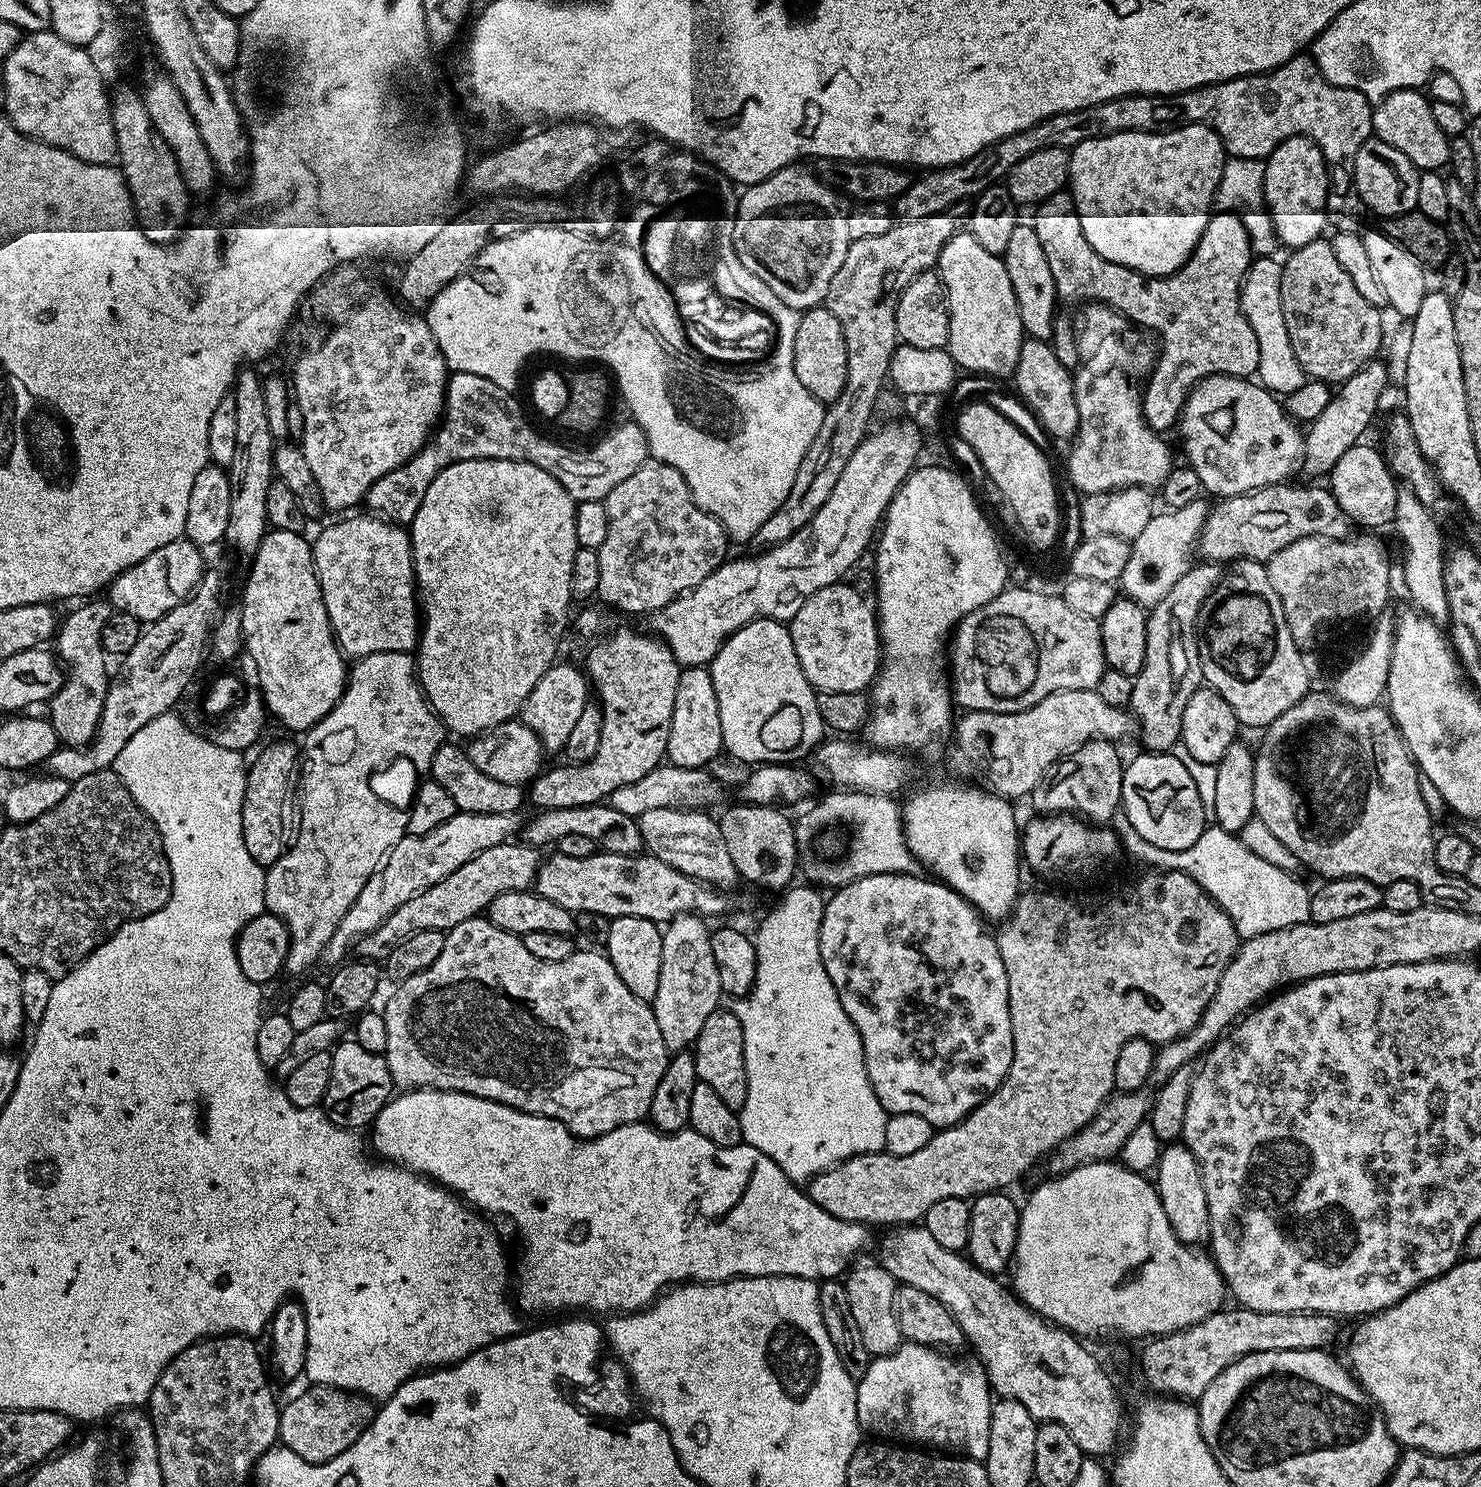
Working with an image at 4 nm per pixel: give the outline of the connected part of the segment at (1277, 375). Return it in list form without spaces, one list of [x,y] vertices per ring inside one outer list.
[[[1257,257],[1244,276],[1240,288],[1240,305],[1251,330],[1258,339],[1259,362],[1256,376],[1259,383],[1276,396],[1285,396],[1298,390],[1308,377],[1294,355],[1282,311],[1281,270],[1283,263],[1275,257]]]

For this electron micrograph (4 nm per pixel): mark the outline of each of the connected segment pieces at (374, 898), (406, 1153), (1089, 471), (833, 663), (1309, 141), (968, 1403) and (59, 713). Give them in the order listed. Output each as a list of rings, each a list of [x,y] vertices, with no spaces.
[[[457,812],[454,818],[450,818],[450,821],[444,822],[430,834],[405,835],[388,852],[384,863],[367,879],[355,904],[350,906],[350,910],[343,915],[334,934],[330,936],[330,941],[323,948],[321,961],[332,964],[331,966],[343,963],[351,947],[353,949],[366,933],[373,932],[385,918],[389,917],[402,903],[409,901],[415,893],[448,877],[482,850],[507,843],[513,837],[512,834],[517,835],[522,826],[520,818],[517,813],[476,815],[473,812]]]
[[[418,1088],[401,1091],[389,1100],[387,1106],[372,1121],[371,1132],[370,1148],[373,1153],[376,1151],[380,1155],[377,1157],[409,1168],[411,1172],[431,1178],[437,1184],[443,1184],[449,1192],[461,1197],[465,1204],[481,1214],[487,1214],[489,1217],[512,1216],[517,1230],[520,1231],[520,1240],[524,1243],[524,1253],[520,1256],[520,1285],[516,1288],[516,1296],[514,1288],[514,1300],[521,1313],[560,1312],[563,1308],[589,1308],[592,1312],[612,1312],[608,1314],[639,1312],[673,1286],[685,1282],[718,1284],[722,1280],[734,1280],[741,1276],[797,1276],[820,1282],[834,1280],[849,1271],[850,1265],[857,1259],[855,1256],[868,1244],[869,1229],[865,1225],[851,1224],[822,1210],[822,1206],[815,1204],[803,1187],[789,1180],[773,1160],[762,1154],[762,1150],[743,1142],[738,1146],[714,1146],[710,1138],[702,1138],[702,1134],[692,1131],[691,1127],[683,1128],[675,1134],[661,1134],[651,1123],[637,1122],[618,1126],[606,1134],[583,1140],[567,1128],[558,1126],[555,1120],[545,1120],[529,1112],[520,1112],[516,1108],[499,1104],[496,1100],[478,1098],[469,1092]]]
[[[1124,344],[1111,345],[1112,356],[1124,368],[1119,368],[1112,361],[1108,350],[1097,352],[1096,356],[1083,361],[1075,369],[1072,385],[1078,406],[1078,426],[1071,441],[1072,453],[1068,456],[1068,476],[1080,494],[1093,492],[1115,492],[1117,488],[1155,489],[1164,483],[1166,474],[1174,466],[1172,452],[1168,444],[1140,417],[1140,388],[1136,385],[1135,376],[1139,372],[1149,371],[1153,363],[1153,353],[1144,348],[1136,348],[1131,352]]]
[[[848,582],[822,586],[794,614],[788,624],[788,633],[794,642],[794,654],[802,666],[802,674],[817,692],[850,694],[864,692],[880,671],[882,645],[876,609]]]
[[[1311,135],[1291,136],[1276,146],[1276,149],[1263,161],[1265,166],[1264,203],[1272,217],[1273,228],[1279,243],[1291,250],[1306,246],[1306,242],[1314,242],[1325,235],[1328,228],[1328,163],[1324,161],[1322,150]]]
[[[902,1342],[892,1352],[887,1352],[884,1356],[877,1356],[869,1359],[866,1374],[858,1381],[856,1386],[856,1417],[861,1429],[865,1433],[873,1432],[873,1437],[879,1438],[884,1442],[903,1442],[908,1446],[932,1446],[937,1444],[937,1449],[951,1450],[956,1454],[963,1454],[969,1460],[982,1462],[988,1457],[990,1450],[990,1414],[994,1403],[994,1393],[988,1383],[988,1376],[984,1369],[977,1366],[971,1359],[968,1360],[947,1360],[943,1351],[927,1348],[924,1344],[909,1344]]]
[[[96,599],[77,603],[80,605],[65,620],[63,617],[59,621],[54,637],[54,652],[65,671],[64,684],[47,705],[46,719],[54,726],[54,734],[61,745],[69,748],[85,748],[92,741],[108,693],[110,668],[108,672],[104,665],[106,657],[102,650],[102,626],[106,626],[106,618],[110,618],[114,609],[107,599]]]

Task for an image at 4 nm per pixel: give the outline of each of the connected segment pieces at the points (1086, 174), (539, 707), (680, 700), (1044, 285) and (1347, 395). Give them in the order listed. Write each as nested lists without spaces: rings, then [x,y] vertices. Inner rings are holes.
[[[1189,122],[1178,128],[1170,128],[1167,132],[1119,132],[1102,138],[1090,138],[1070,149],[1069,156],[1072,157],[1069,160],[1067,157],[1066,167],[1074,210],[1080,215],[1080,225],[1082,226],[1082,234],[1086,234],[1086,242],[1090,242],[1090,246],[1099,256],[1118,266],[1126,266],[1133,272],[1141,272],[1144,276],[1169,276],[1171,272],[1177,272],[1188,261],[1194,246],[1198,246],[1198,238],[1202,238],[1202,230],[1206,230],[1208,225],[1209,215],[1214,208],[1213,196],[1219,179],[1222,177],[1226,161],[1224,144],[1213,128]]]
[[[557,662],[546,670],[546,674],[542,674],[542,678],[538,678],[538,686],[530,690],[522,709],[522,719],[543,742],[545,753],[559,753],[589,702],[590,681],[587,675],[572,664]]]
[[[704,666],[684,668],[678,678],[678,694],[674,694],[667,763],[675,767],[703,769],[716,755],[721,755],[723,747],[722,718],[718,718],[718,694],[714,694],[712,673]]]
[[[1018,222],[1014,226],[1002,259],[1006,274],[1010,274],[1010,286],[1014,286],[1014,298],[1018,302],[1018,314],[1025,333],[1034,340],[1051,341],[1052,329],[1058,319],[1054,274],[1050,274],[1046,250],[1042,250],[1042,241],[1031,223]]]
[[[1374,358],[1369,364],[1364,364],[1362,370],[1358,370],[1358,374],[1339,385],[1333,391],[1330,402],[1326,402],[1326,410],[1322,410],[1322,414],[1318,414],[1318,418],[1314,418],[1303,433],[1302,472],[1304,468],[1308,476],[1327,477],[1334,462],[1338,462],[1338,458],[1342,458],[1346,450],[1365,439],[1364,431],[1371,426],[1372,419],[1380,408],[1380,399],[1389,388],[1388,366],[1380,358]]]

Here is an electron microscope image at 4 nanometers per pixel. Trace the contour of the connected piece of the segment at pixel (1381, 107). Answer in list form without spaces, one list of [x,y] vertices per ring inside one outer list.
[[[1403,88],[1397,92],[1390,92],[1385,100],[1381,100],[1375,105],[1372,113],[1372,130],[1379,143],[1389,144],[1394,150],[1402,150],[1402,154],[1406,154],[1406,158],[1410,158],[1410,162],[1417,169],[1440,170],[1448,163],[1448,141],[1450,138],[1446,134],[1442,134],[1442,130],[1438,130],[1438,122],[1434,122],[1432,117],[1429,97],[1424,97],[1424,94],[1423,91],[1415,88]]]

